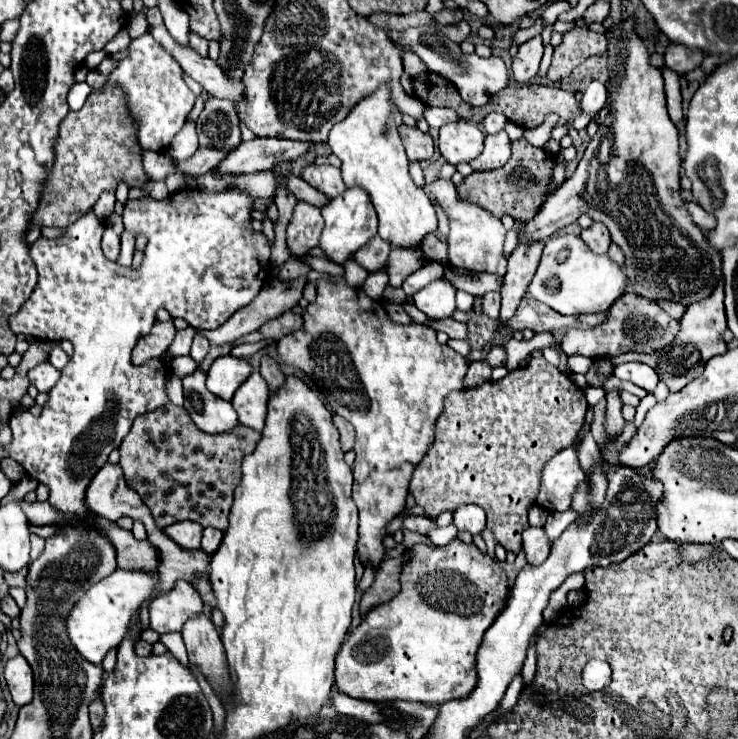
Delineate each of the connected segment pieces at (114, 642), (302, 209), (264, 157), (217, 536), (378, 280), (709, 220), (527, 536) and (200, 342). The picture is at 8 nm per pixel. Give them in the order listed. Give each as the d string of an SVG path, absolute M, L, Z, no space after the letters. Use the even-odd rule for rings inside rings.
M117 568L113 574L109 574L107 578L103 578L101 582L97 582L73 608L73 612L69 614L69 620L67 620L67 628L69 628L69 638L73 640L73 646L81 652L81 656L85 656L89 662L93 664L101 664L103 656L111 650L111 648L117 648L123 638L129 634L129 626L133 622L133 618L139 614L139 608L149 604L155 596L157 596L157 590L161 588L161 580L157 576L157 572L145 572L145 570L123 570L123 568Z
M297 202L293 218L287 228L287 246L293 256L305 256L311 248L319 246L319 238L323 232L321 210L317 206Z
M255 138L241 142L215 170L223 174L251 174L273 168L277 162L295 160L313 148L311 142L283 138Z
M205 528L205 532L203 532L203 542L201 542L201 548L203 548L205 552L213 554L213 552L219 548L221 540L223 540L223 532L221 532L221 530L217 530L217 528Z
M385 271L370 273L361 289L372 299L381 300L389 277Z
M687 202L687 208L689 208L691 216L693 216L693 222L695 222L703 232L709 232L709 230L715 228L715 218L713 218L711 212L707 212L707 210L703 210L701 206L691 204L691 202Z
M531 526L523 532L523 552L525 552L527 564L539 566L549 556L549 550L551 550L551 544L549 544L543 528Z
M197 332L195 338L193 338L193 346L191 346L191 358L197 364L201 364L201 360L207 356L207 352L209 352L209 340L203 334Z

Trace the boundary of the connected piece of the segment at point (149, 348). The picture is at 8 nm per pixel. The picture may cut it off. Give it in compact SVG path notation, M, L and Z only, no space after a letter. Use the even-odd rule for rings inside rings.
M155 322L151 332L147 336L143 336L137 342L137 346L133 348L131 362L135 366L139 366L151 358L161 358L167 352L167 348L171 346L173 338L175 338L173 322Z

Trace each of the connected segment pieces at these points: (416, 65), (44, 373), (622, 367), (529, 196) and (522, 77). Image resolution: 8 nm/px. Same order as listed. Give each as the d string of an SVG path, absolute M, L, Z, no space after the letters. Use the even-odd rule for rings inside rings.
M405 50L403 52L403 64L405 64L405 74L409 74L409 76L419 76L419 74L423 74L423 72L427 72L427 68L425 68L425 62L421 60L421 58L417 58L413 52L409 52L409 50Z
M43 362L35 366L33 370L29 370L29 380L39 392L49 392L59 380L59 370L53 368L51 362Z
M627 362L627 364L619 364L613 374L619 378L619 380L629 380L641 388L645 388L647 392L651 392L659 378L657 378L657 372L651 368L651 366L645 366L643 362Z
M525 138L515 140L511 144L511 158L503 168L489 170L489 172L473 172L467 176L459 186L457 194L459 200L477 204L491 212L495 218L501 218L505 214L513 216L517 222L529 222L545 202L549 190L551 190L551 176L555 168L555 156L545 152L543 148L531 146Z
M535 36L519 46L517 56L511 64L511 78L519 84L527 84L539 70L539 62L543 56L543 42L541 36Z

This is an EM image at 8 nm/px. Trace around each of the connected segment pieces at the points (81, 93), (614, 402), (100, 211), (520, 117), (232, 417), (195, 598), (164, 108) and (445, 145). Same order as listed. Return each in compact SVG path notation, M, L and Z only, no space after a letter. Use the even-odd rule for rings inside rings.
M75 84L67 96L69 100L69 108L71 110L79 110L83 104L85 104L85 98L91 94L91 86L89 84Z
M609 390L607 392L607 412L605 412L605 434L609 438L617 438L623 432L625 420L621 416L621 396L619 390Z
M103 194L93 206L93 214L105 222L113 214L113 206L115 206L115 194Z
M527 84L521 88L503 88L493 96L493 110L505 114L513 124L521 128L535 128L543 122L543 118L551 112L559 114L562 122L572 123L581 114L581 102L575 98L571 92L565 92L561 88L553 86L537 86L537 84Z
M197 368L193 374L183 378L185 392L185 410L197 424L197 428L215 434L227 432L237 426L237 414L231 402L221 400L205 388L205 372Z
M179 580L173 590L157 596L151 606L151 628L159 634L179 632L189 618L203 612L203 600L191 582Z
M147 32L141 38L131 40L129 56L119 60L119 66L107 80L107 86L113 84L119 84L127 94L129 112L137 122L141 148L157 152L167 150L169 142L181 130L195 104L195 96L185 84L181 66L173 60L173 56Z
M449 122L439 130L439 150L449 164L471 162L483 150L485 134L473 122Z

